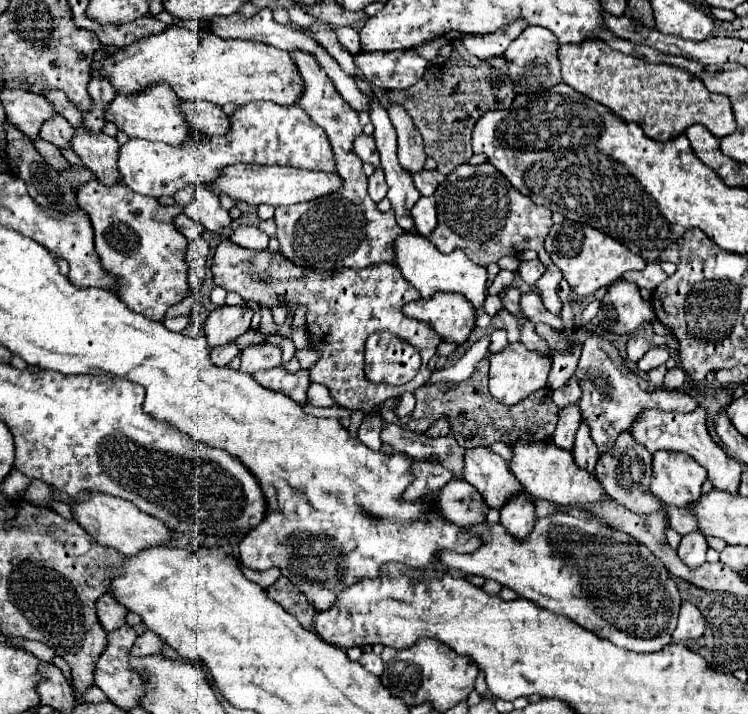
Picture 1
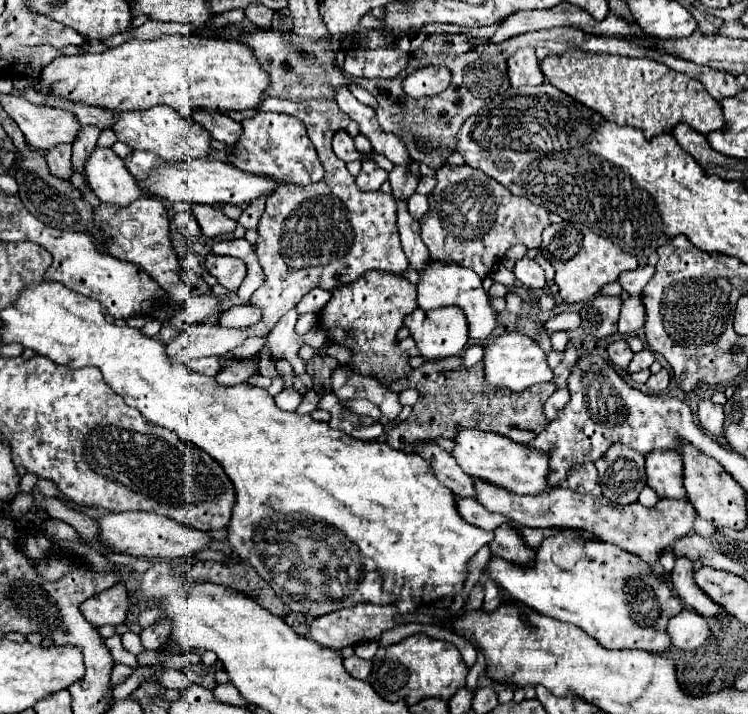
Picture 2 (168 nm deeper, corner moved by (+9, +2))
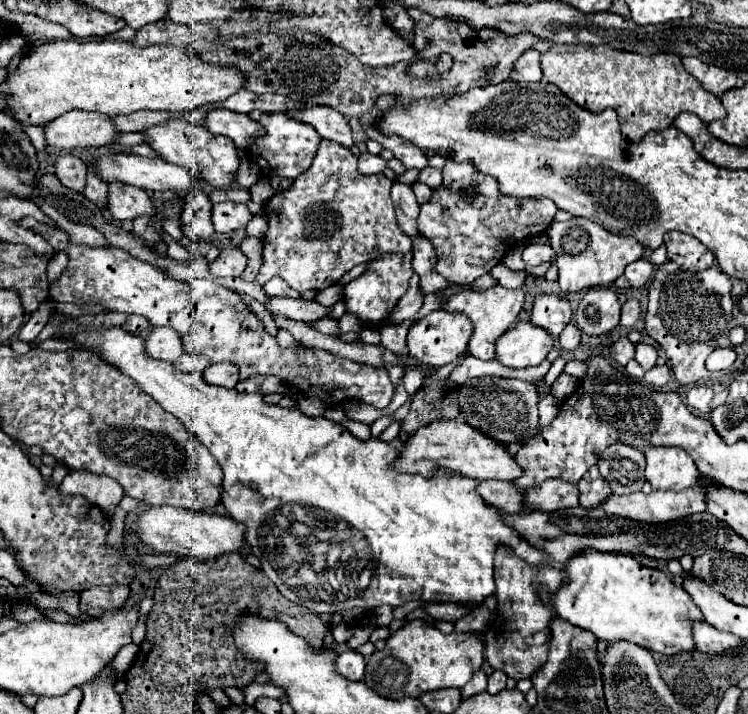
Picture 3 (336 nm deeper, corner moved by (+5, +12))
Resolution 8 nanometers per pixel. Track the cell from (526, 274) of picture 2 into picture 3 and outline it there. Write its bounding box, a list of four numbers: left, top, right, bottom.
[523,244,553,266]

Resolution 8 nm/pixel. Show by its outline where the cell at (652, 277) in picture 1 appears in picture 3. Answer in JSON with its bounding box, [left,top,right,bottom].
[625,258,653,288]

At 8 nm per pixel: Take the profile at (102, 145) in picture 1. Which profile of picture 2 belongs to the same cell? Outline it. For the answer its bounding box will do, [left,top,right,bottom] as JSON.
[87,148,141,206]

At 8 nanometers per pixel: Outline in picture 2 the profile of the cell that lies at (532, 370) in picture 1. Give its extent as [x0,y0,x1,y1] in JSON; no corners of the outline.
[485,332,553,390]

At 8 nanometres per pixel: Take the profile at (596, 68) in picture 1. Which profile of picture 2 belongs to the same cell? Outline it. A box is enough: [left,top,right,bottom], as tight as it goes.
[539,50,723,140]

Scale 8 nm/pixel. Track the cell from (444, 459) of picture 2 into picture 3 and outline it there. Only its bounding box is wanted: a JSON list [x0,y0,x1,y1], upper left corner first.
[477,480,525,512]

